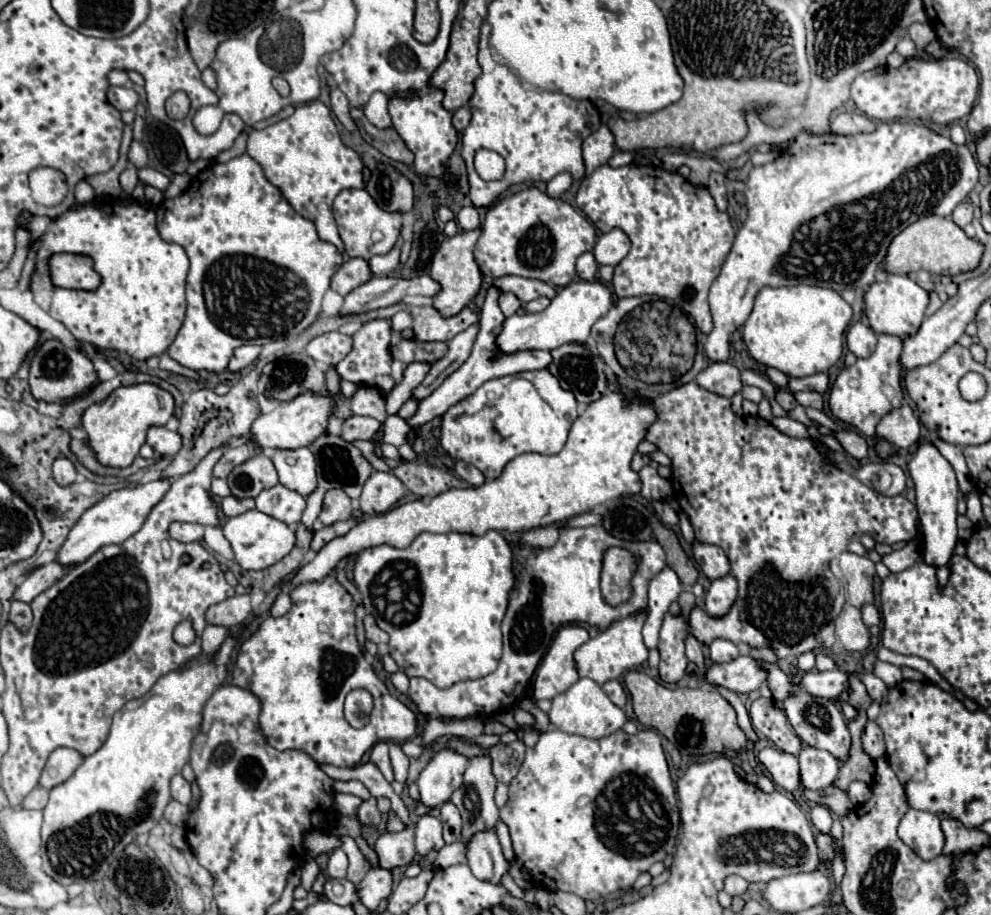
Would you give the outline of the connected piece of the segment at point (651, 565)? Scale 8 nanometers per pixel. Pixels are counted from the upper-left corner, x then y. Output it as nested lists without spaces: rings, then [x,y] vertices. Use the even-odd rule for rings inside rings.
[[[590,526],[590,528],[574,528],[574,530],[560,530],[560,538],[558,542],[552,546],[552,548],[530,548],[530,546],[516,546],[514,548],[514,574],[516,574],[516,584],[514,584],[514,590],[510,594],[510,606],[508,606],[508,612],[502,620],[502,634],[504,634],[504,652],[502,652],[502,658],[498,662],[498,668],[480,678],[478,682],[458,682],[446,690],[440,690],[436,688],[434,684],[430,684],[428,680],[424,678],[410,678],[410,690],[408,690],[408,696],[410,700],[416,704],[418,712],[426,718],[426,720],[432,720],[432,718],[448,718],[448,720],[464,720],[472,714],[486,714],[484,708],[502,708],[506,702],[512,702],[512,696],[514,696],[514,690],[516,688],[526,688],[532,674],[536,672],[536,666],[540,664],[542,656],[544,656],[544,650],[546,646],[552,642],[556,630],[566,622],[566,620],[574,620],[574,622],[588,622],[590,626],[598,626],[600,630],[608,628],[610,622],[614,620],[620,620],[620,618],[626,618],[642,608],[646,608],[648,604],[648,582],[666,566],[666,554],[662,550],[662,546],[658,542],[624,542],[624,540],[618,540],[614,536],[610,536],[602,526]],[[612,546],[620,546],[620,548],[626,548],[634,554],[634,560],[636,560],[636,574],[632,576],[632,596],[628,602],[624,604],[618,604],[618,606],[610,606],[602,592],[600,592],[600,572],[602,572],[602,566],[604,566],[604,554],[608,548]]]

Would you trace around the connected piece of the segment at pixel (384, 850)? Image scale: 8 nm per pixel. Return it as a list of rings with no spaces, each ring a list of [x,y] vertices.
[[[400,804],[394,810],[400,816],[400,820],[406,824],[406,830],[382,834],[374,846],[378,852],[378,858],[380,858],[380,866],[386,870],[410,864],[416,854],[416,850],[414,850],[414,822],[412,822],[404,804]]]

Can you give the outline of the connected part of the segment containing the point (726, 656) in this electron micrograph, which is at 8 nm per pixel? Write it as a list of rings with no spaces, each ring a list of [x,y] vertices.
[[[712,640],[710,642],[710,658],[712,662],[730,662],[738,658],[738,648],[730,640]]]

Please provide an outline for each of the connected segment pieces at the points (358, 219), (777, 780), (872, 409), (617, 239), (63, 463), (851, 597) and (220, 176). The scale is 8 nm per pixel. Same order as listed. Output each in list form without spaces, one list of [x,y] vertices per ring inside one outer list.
[[[342,190],[334,200],[334,220],[338,224],[340,238],[346,246],[346,254],[350,258],[358,256],[366,260],[376,254],[390,252],[402,228],[402,214],[384,212],[376,206],[376,202],[366,190]]]
[[[764,748],[758,752],[758,760],[768,768],[774,784],[780,788],[792,792],[800,784],[800,770],[798,770],[798,758],[792,754],[786,754],[776,748]]]
[[[880,334],[876,352],[870,358],[858,358],[856,364],[844,368],[838,374],[838,378],[830,390],[830,400],[828,400],[832,414],[838,420],[856,426],[862,434],[874,436],[876,434],[874,428],[880,422],[880,418],[902,404],[902,384],[900,384],[902,370],[900,370],[900,366],[896,366],[900,352],[902,352],[900,336]]]
[[[614,228],[608,234],[602,234],[598,238],[596,248],[594,248],[594,258],[600,266],[604,266],[604,264],[606,266],[618,266],[626,258],[628,250],[630,250],[628,236],[622,230]]]
[[[60,456],[60,458],[54,460],[52,474],[54,474],[54,480],[60,486],[68,486],[68,484],[72,484],[76,480],[76,468],[74,468],[74,464],[66,456]]]
[[[842,552],[840,568],[848,582],[848,604],[856,608],[874,604],[874,562],[852,552]]]
[[[242,154],[238,158],[232,158],[232,160],[224,162],[224,164],[214,164],[210,168],[206,168],[204,172],[200,172],[198,176],[194,176],[192,178],[192,184],[178,198],[172,198],[172,200],[166,198],[164,202],[158,204],[156,216],[158,216],[158,232],[160,232],[160,236],[166,242],[180,244],[186,250],[188,258],[190,258],[190,272],[188,272],[188,278],[186,278],[186,302],[188,302],[186,320],[184,320],[184,324],[182,324],[176,340],[168,348],[168,356],[172,360],[176,360],[178,364],[182,364],[186,368],[192,368],[192,370],[208,370],[208,372],[216,372],[216,374],[218,372],[224,372],[226,366],[228,366],[228,360],[232,358],[232,352],[238,346],[244,346],[244,344],[264,346],[264,344],[270,344],[274,340],[288,338],[288,336],[294,336],[294,334],[304,332],[318,318],[322,296],[330,288],[330,280],[332,280],[334,272],[342,264],[342,256],[338,254],[338,250],[332,244],[322,242],[318,238],[314,224],[310,220],[302,218],[298,212],[292,210],[292,206],[284,200],[284,196],[280,194],[280,190],[274,188],[264,178],[262,166],[254,158],[250,158],[248,154]]]

